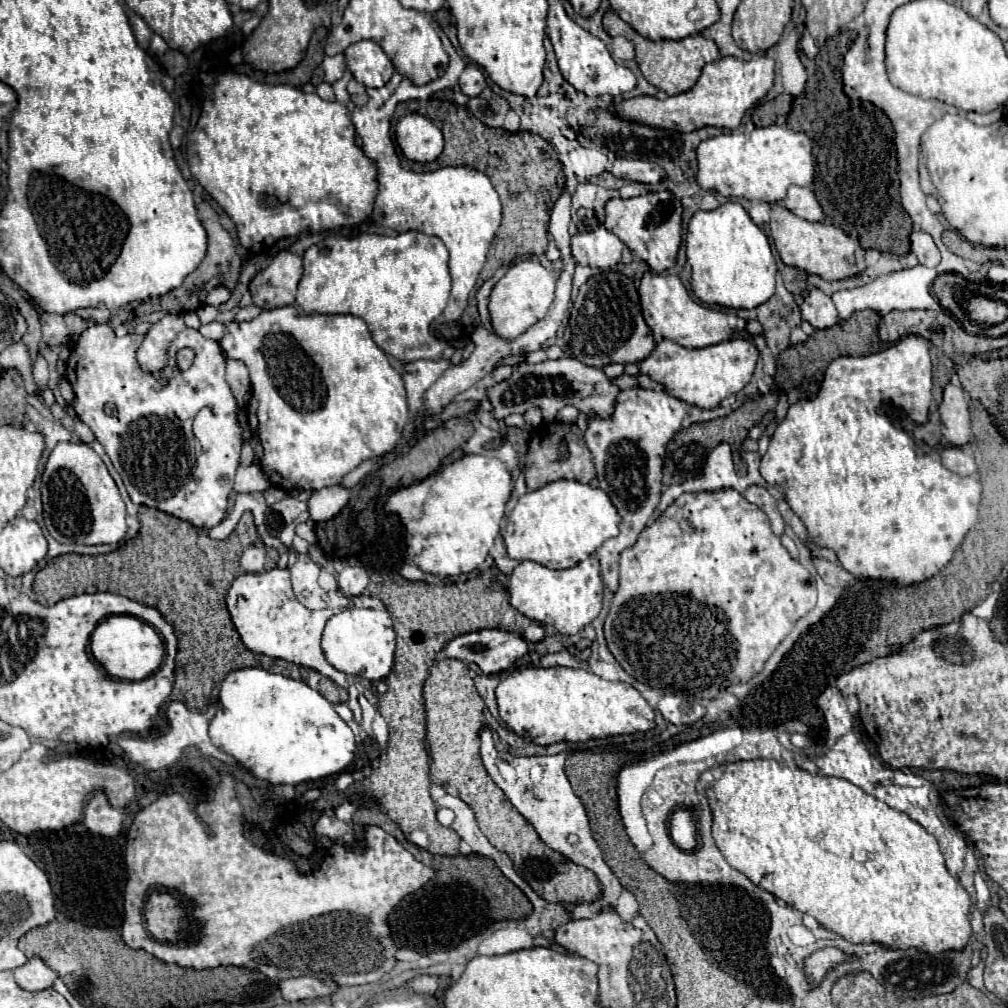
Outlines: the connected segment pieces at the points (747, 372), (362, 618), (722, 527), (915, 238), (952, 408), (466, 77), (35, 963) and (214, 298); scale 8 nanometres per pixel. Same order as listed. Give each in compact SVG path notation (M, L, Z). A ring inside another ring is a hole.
M663 339L655 345L651 355L639 363L639 369L643 375L661 383L669 395L675 395L675 399L683 399L699 409L715 409L723 399L739 393L749 383L757 359L757 347L745 339L731 339L701 349L685 349Z
M347 607L327 621L321 647L327 663L331 663L337 671L357 675L369 681L385 679L393 669L393 655L395 655L393 619L387 611Z
M721 489L721 491L701 491L701 493L683 493L679 499L675 499L665 513L649 527L645 527L637 539L637 543L629 549L625 549L619 555L619 589L613 597L611 611L607 615L604 624L604 635L607 639L607 647L613 653L613 657L621 663L621 667L635 677L641 683L647 683L651 687L663 689L667 693L683 693L693 695L697 699L713 699L721 689L725 689L731 683L747 683L751 677L761 673L765 661L771 657L771 653L777 649L777 645L787 637L787 633L793 629L797 619L807 615L817 605L817 577L821 577L813 565L811 555L811 567L805 567L799 557L793 559L787 549L781 545L781 539L771 531L767 515L759 511L753 503L749 503L741 493L735 489Z
M913 231L911 233L911 251L917 255L919 263L925 265L925 267L937 267L939 261L941 261L939 249L933 243L933 239L931 239L929 233Z
M947 383L943 389L943 401L939 405L939 415L943 423L943 437L951 445L967 445L971 441L971 421L969 405L961 387Z
M467 65L465 71L461 73L459 77L459 85L461 85L461 91L467 95L467 97L477 97L485 87L485 75L481 73L479 67L475 65Z
M39 957L29 959L23 967L17 967L13 973L17 985L27 991L49 989L57 979L57 973L51 967L47 967Z
M219 285L219 287L215 287L213 291L209 291L209 295L207 295L207 305L213 305L213 307L219 307L219 305L223 305L225 301L229 301L229 289L227 287L223 287L223 285Z

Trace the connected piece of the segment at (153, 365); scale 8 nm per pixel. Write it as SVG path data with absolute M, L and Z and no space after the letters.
M165 315L149 327L137 349L137 363L143 373L155 373L167 367L169 345L183 329L183 315Z

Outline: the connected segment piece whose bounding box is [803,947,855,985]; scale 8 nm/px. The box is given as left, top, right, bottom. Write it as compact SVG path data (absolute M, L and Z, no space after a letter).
M825 947L803 959L803 971L809 983L819 985L833 967L841 965L843 961L853 961L853 959L855 955L849 955L837 947Z

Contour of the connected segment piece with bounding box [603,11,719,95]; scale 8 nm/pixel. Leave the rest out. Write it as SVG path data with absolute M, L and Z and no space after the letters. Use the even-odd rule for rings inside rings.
M615 11L605 13L603 27L605 27L607 33L625 35L635 45L635 49L637 49L637 65L639 65L643 77L651 85L655 85L657 89L665 91L667 95L677 95L677 93L689 91L697 83L703 65L719 59L719 49L711 39L705 39L701 35L691 35L691 37L685 37L685 39L679 39L679 41L669 41L669 39L651 41L651 39L641 37L637 31L633 31L623 19L619 19L619 15Z

